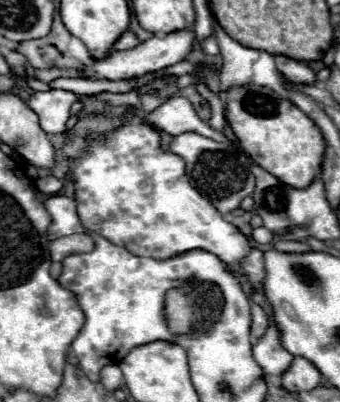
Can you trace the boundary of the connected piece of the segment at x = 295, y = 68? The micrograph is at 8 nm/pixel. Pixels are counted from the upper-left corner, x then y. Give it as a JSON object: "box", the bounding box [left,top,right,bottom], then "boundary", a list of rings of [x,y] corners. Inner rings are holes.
{"box":[274,56,316,84],"boundary":[[[274,56],[276,60],[276,70],[292,84],[312,84],[316,74],[310,70],[306,62],[292,60],[288,56]]]}

